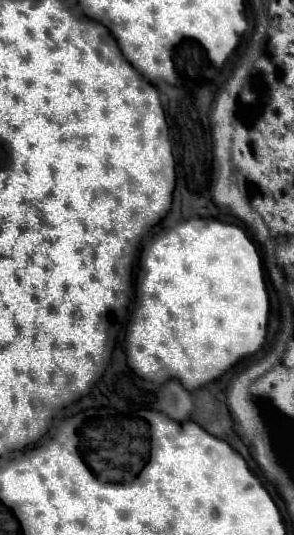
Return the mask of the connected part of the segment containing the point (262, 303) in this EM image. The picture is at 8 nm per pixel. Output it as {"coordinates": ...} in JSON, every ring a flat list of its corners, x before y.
{"coordinates":[[191,218,187,222,181,222,151,244,145,268,147,268,147,272,145,272,145,280,143,280,141,294,137,300,139,304,133,308,133,310,137,310,135,320,129,324,129,332,127,332,127,364,141,378,157,382,157,384,165,382,167,378,179,378,187,390,195,390,195,388,201,388,203,384,219,378,225,370,229,370,243,356,253,354,263,346,265,336,267,336,267,320,269,320,269,294,267,294,267,286,265,286,261,256,243,228,239,228,235,224,225,224,219,220,203,220,203,218]]}

